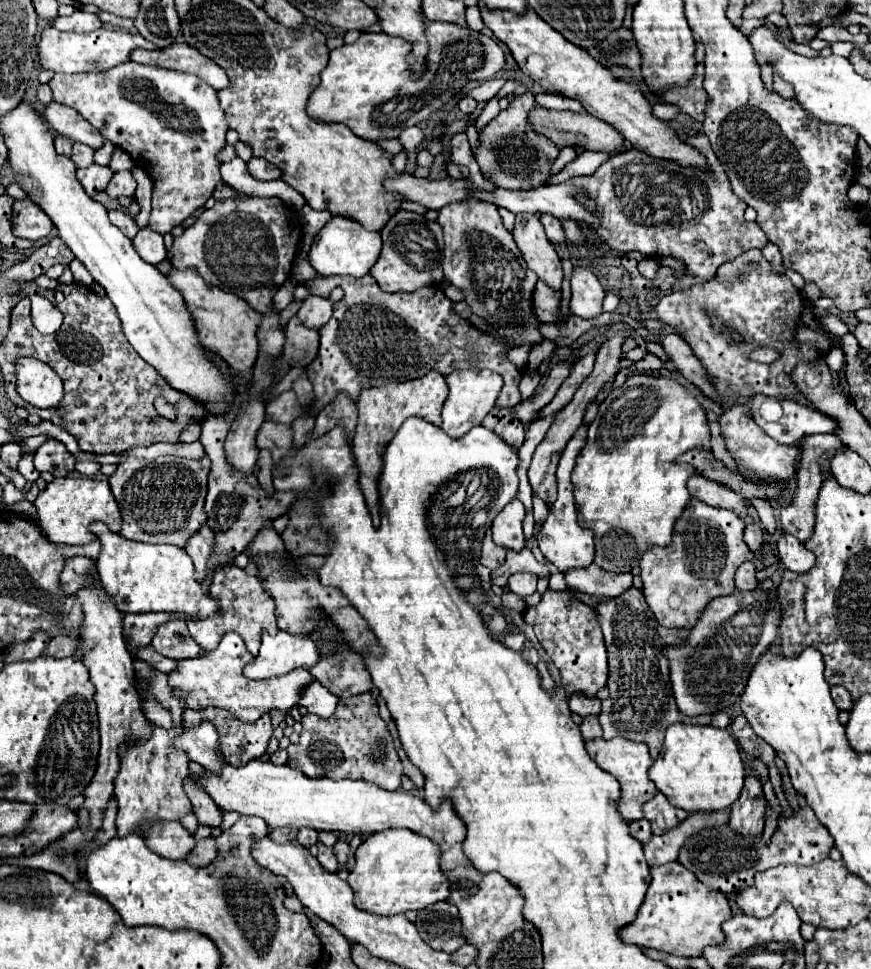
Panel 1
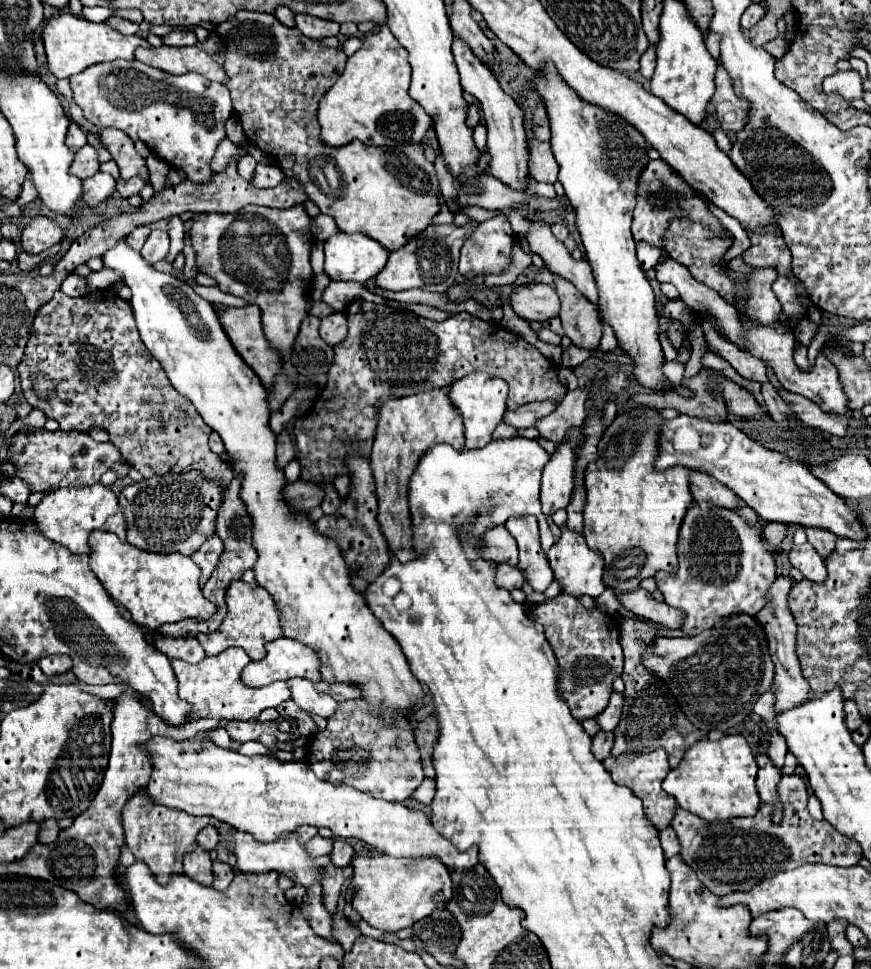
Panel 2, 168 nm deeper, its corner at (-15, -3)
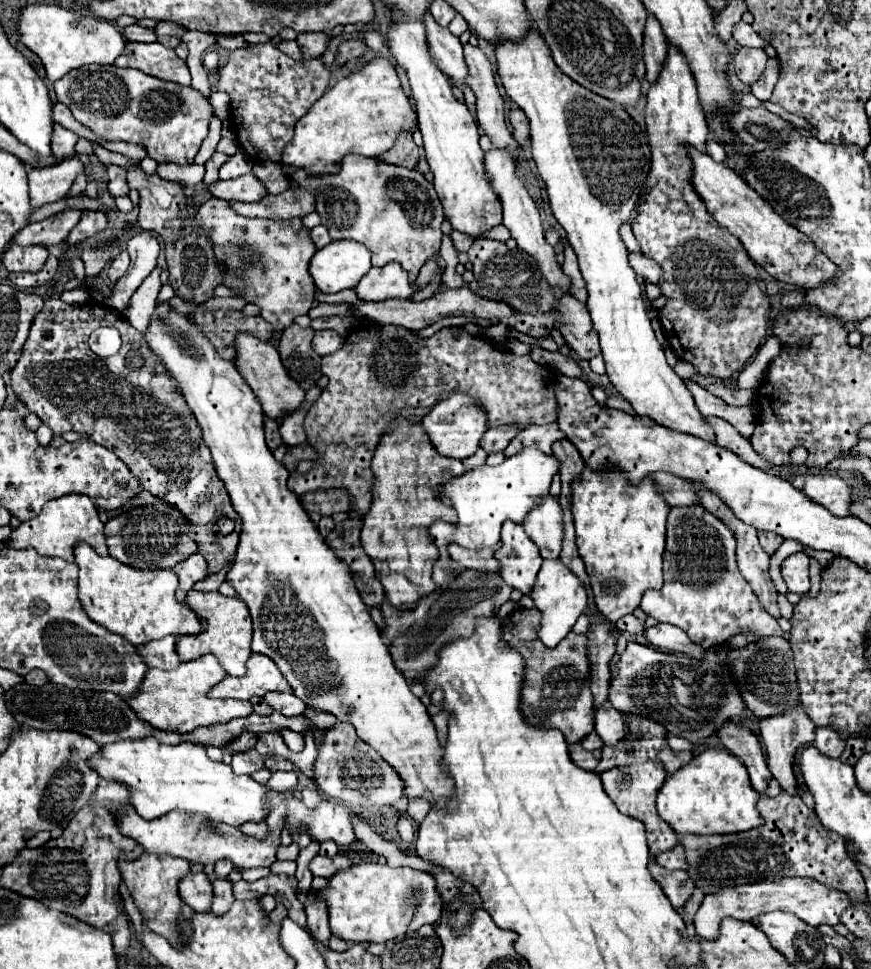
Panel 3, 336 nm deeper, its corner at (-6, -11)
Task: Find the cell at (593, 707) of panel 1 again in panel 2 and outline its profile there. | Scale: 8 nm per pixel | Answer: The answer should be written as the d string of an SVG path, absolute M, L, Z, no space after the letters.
M611 693L611 701L605 707L603 713L597 715L597 723L601 725L603 731L613 731L621 719L621 709L623 709L623 695L621 693Z

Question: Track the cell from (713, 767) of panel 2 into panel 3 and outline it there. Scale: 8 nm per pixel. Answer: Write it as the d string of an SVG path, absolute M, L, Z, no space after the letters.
M706 749L696 755L688 765L666 777L658 791L658 813L670 823L670 827L684 833L714 835L714 833L738 833L762 825L756 801L758 793L752 791L748 771L744 763L726 749Z

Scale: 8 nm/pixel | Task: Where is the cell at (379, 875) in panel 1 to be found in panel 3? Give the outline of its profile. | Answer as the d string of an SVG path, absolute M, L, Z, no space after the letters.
M360 863L332 875L330 885L318 891L322 899L326 897L332 933L354 943L386 943L398 935L412 933L426 923L434 925L442 915L442 897L434 885L428 885L426 889L412 889L412 875L424 873L410 867L394 869L378 863Z

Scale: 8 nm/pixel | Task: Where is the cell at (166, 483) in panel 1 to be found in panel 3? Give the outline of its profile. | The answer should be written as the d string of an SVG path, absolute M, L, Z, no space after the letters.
M158 499L152 505L142 505L134 507L118 517L108 519L106 523L106 543L108 543L108 553L138 569L172 569L176 563L188 559L192 553L198 551L196 541L190 537L190 521L186 519L184 513L180 513L176 507L170 503Z

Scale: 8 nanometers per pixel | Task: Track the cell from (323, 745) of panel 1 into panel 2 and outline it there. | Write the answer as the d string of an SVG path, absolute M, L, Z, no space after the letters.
M363 699L343 701L335 715L327 719L325 731L317 733L309 749L309 767L321 781L333 785L351 785L373 797L401 803L425 779L421 755L407 719L397 719L395 727L387 727L375 717Z

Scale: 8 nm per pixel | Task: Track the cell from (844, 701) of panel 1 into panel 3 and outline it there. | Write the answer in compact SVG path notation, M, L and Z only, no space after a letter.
M816 727L816 739L814 745L824 753L824 755L834 755L840 757L846 741L840 737L840 733L834 727Z

